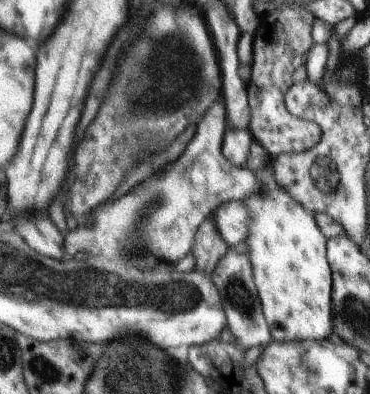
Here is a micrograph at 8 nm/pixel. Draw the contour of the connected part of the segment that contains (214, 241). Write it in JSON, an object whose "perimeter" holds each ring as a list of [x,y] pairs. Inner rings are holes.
{"perimeter":[[[214,211],[210,212],[194,234],[193,240],[195,248],[192,248],[192,256],[194,256],[195,270],[204,272],[204,274],[211,274],[212,270],[216,268],[218,260],[226,254],[228,246],[224,240],[220,238],[216,224],[212,222]]]}

